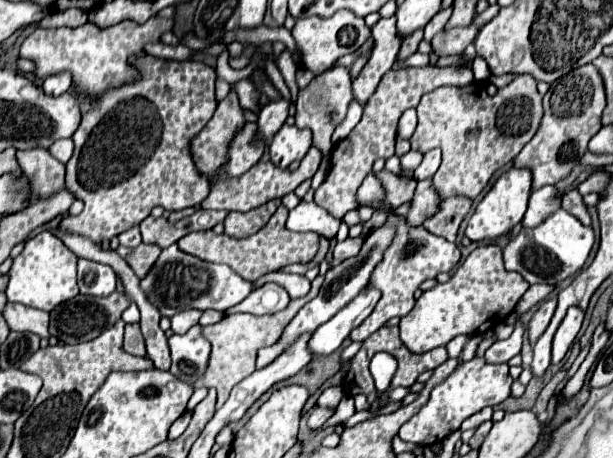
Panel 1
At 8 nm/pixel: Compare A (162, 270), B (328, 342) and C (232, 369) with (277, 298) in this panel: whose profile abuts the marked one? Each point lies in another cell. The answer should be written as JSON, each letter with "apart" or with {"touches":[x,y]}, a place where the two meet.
{"A":{"touches":[238,302]},"B":"apart","C":{"touches":[241,312]}}

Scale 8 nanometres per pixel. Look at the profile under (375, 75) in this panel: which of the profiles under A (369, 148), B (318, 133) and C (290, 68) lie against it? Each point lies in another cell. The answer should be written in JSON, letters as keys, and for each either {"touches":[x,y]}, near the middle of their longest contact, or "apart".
{"A":{"touches":[376,86]},"B":{"touches":[352,89]},"C":"apart"}

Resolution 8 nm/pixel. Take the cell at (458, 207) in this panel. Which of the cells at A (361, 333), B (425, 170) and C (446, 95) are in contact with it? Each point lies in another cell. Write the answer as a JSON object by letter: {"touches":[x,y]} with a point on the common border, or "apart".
{"A":{"touches":[437,234]},"B":"apart","C":{"touches":[460,195]}}

